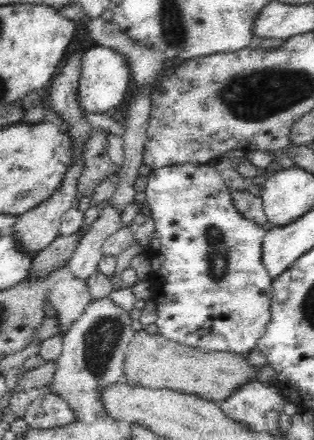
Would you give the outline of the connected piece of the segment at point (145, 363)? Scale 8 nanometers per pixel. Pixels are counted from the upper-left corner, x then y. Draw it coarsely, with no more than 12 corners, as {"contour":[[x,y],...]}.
{"contour":[[144,327],[123,360],[132,385],[214,403],[256,372],[242,353]]}

